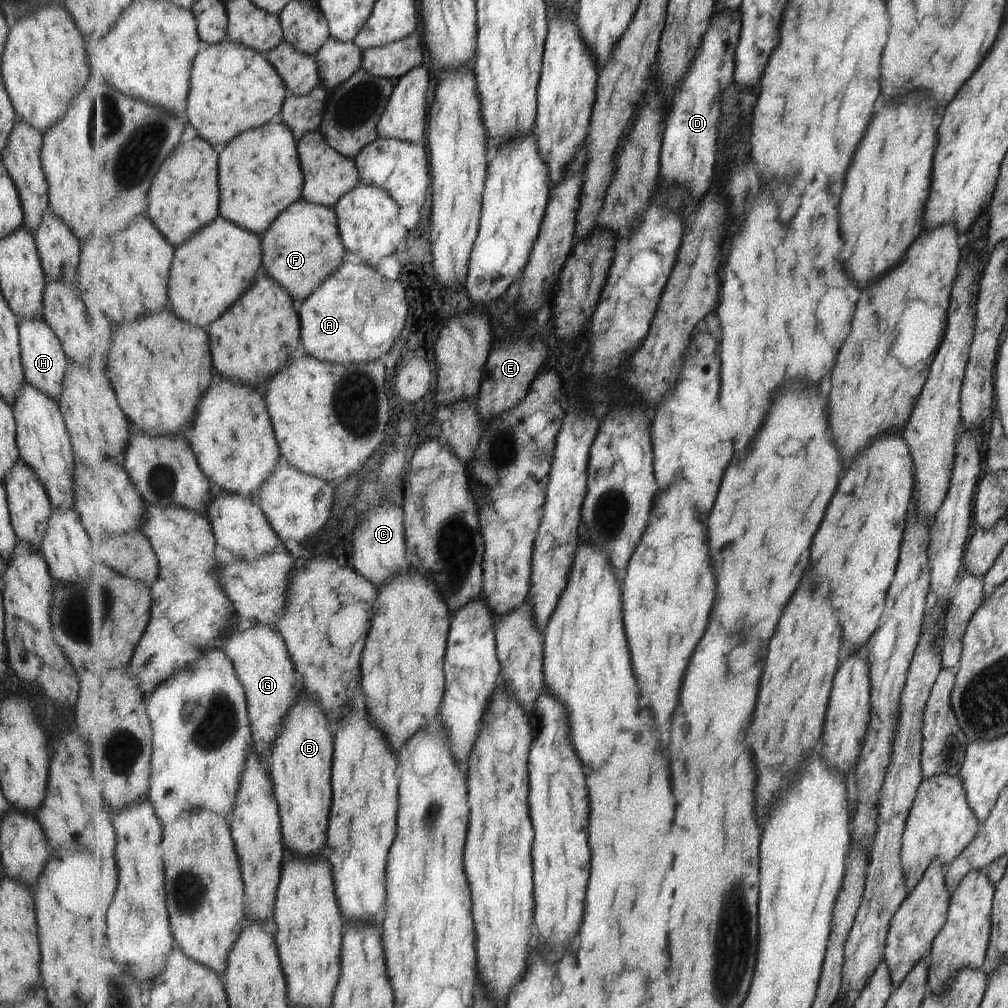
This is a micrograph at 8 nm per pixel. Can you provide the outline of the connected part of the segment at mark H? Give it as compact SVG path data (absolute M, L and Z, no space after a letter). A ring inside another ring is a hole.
M37 316L35 320L18 322L18 345L25 382L48 396L52 401L57 402L62 389L63 375L69 363L62 351L59 339L47 326L47 323Z

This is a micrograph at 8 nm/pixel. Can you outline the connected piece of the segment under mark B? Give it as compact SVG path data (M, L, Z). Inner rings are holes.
M307 698L293 710L293 718L287 722L287 730L283 730L283 738L279 738L279 746L275 746L275 754L271 756L271 774L283 818L285 848L297 858L319 854L327 846L329 812L333 800L331 760L333 734L329 730L327 716Z

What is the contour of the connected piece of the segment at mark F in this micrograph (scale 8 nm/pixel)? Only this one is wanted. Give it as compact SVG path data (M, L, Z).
M305 199L297 201L287 209L287 214L279 216L269 230L261 236L265 275L278 282L289 294L300 302L305 302L315 290L319 290L326 281L330 280L335 270L342 268L346 262L348 251L343 244L342 234L338 227L337 213L334 207L308 203Z

